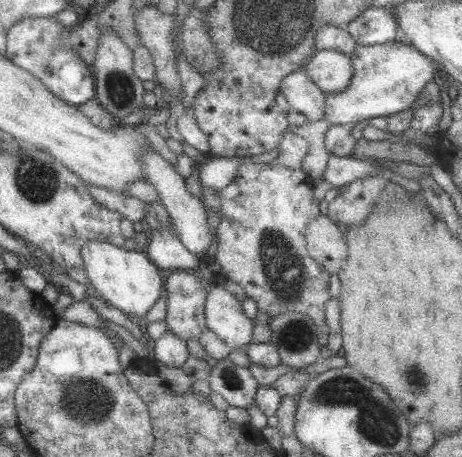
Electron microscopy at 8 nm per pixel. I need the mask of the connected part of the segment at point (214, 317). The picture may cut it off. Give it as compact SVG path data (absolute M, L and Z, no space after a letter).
M220 282L207 293L205 317L207 328L234 351L240 350L252 340L252 332L257 323L244 313L242 299L224 290Z

